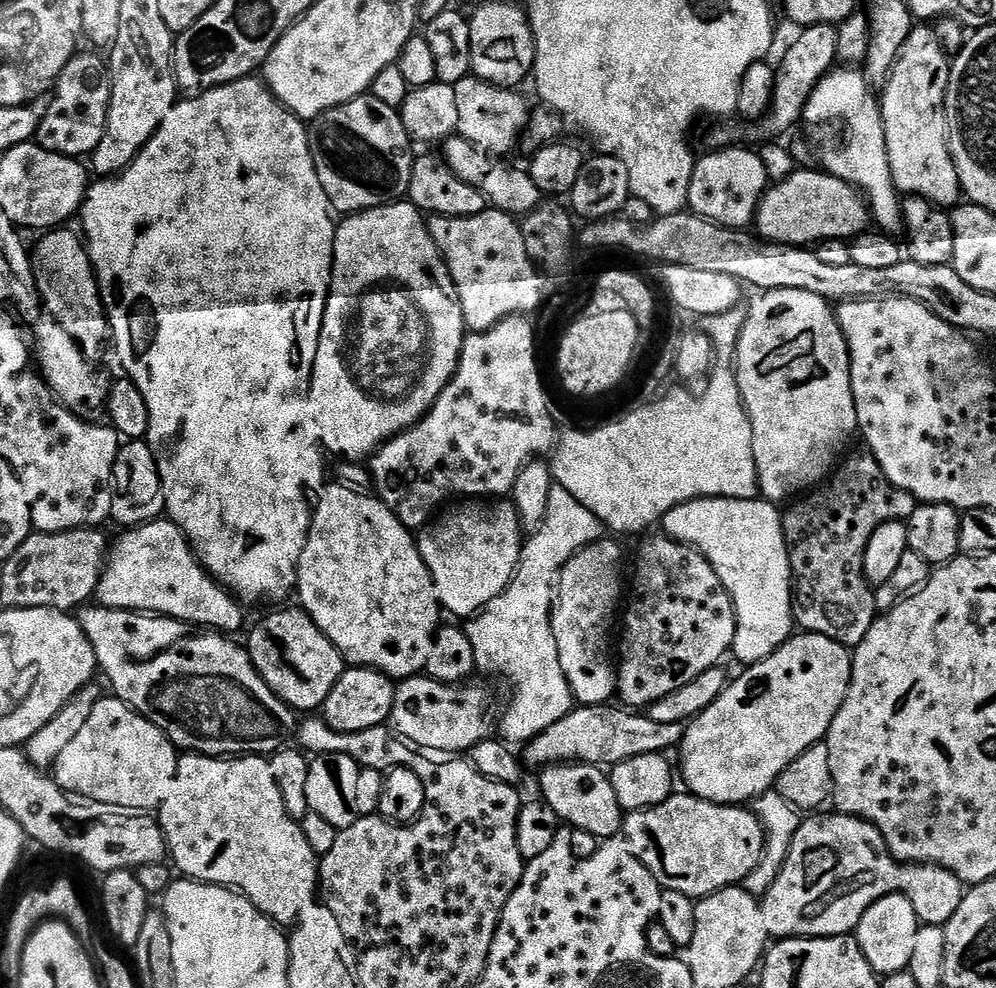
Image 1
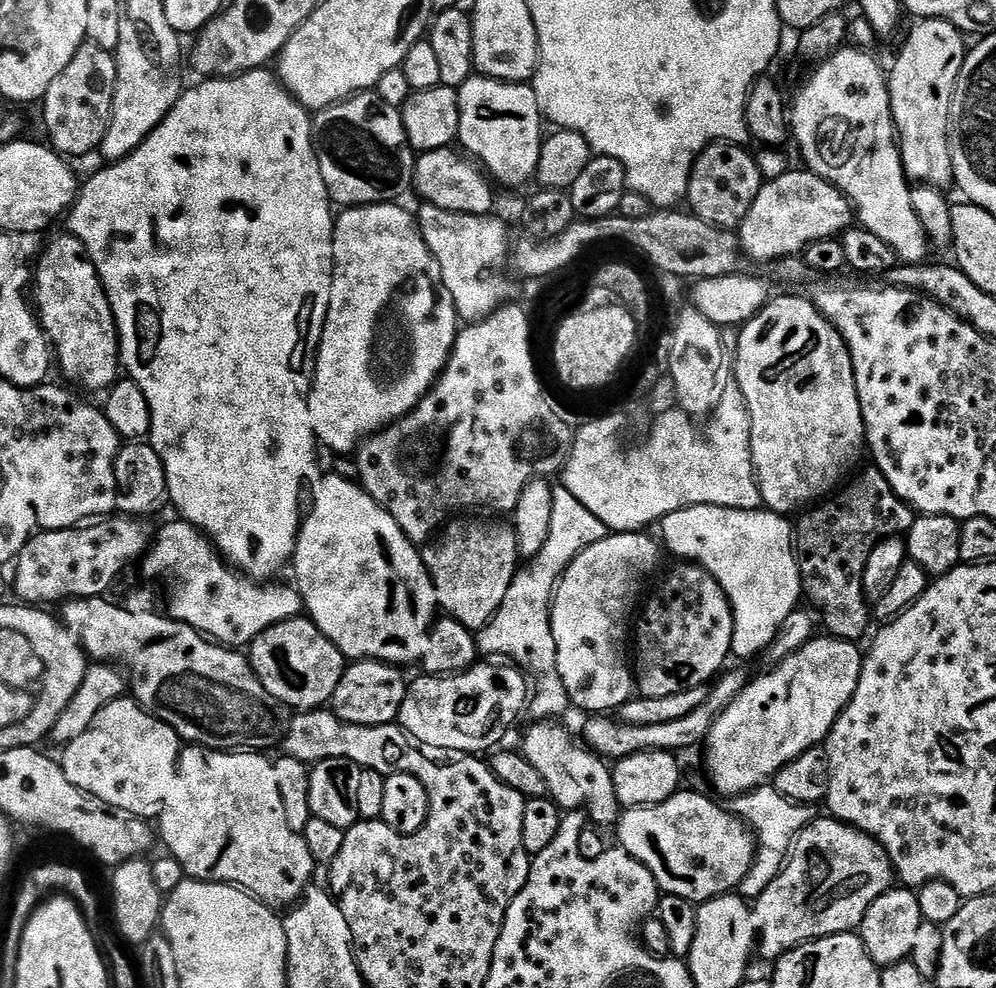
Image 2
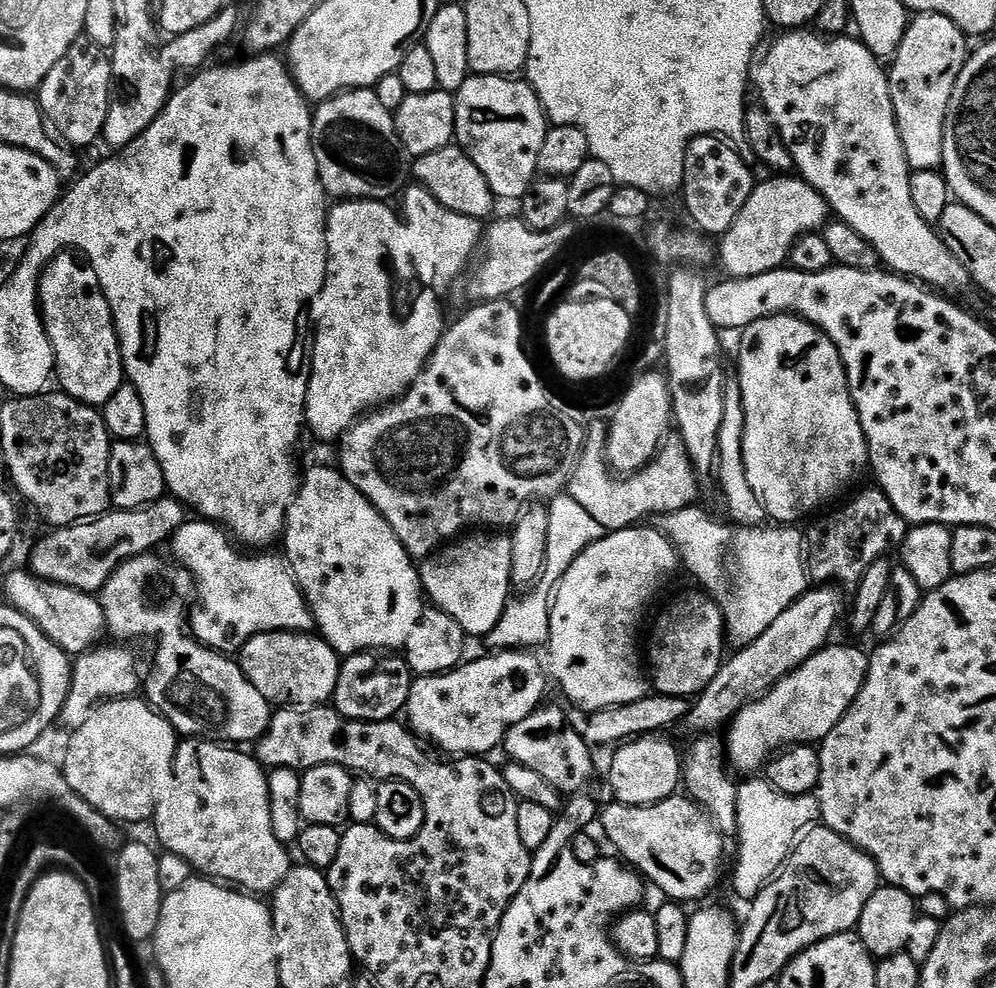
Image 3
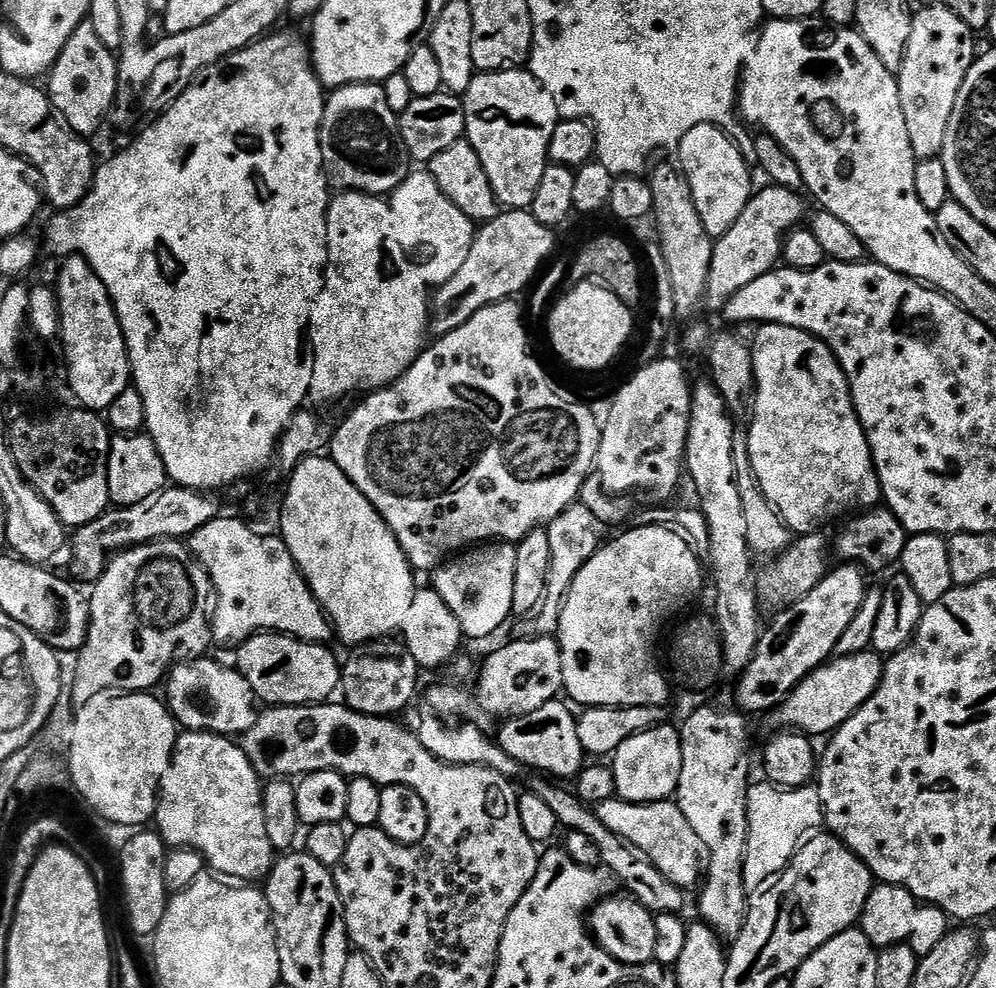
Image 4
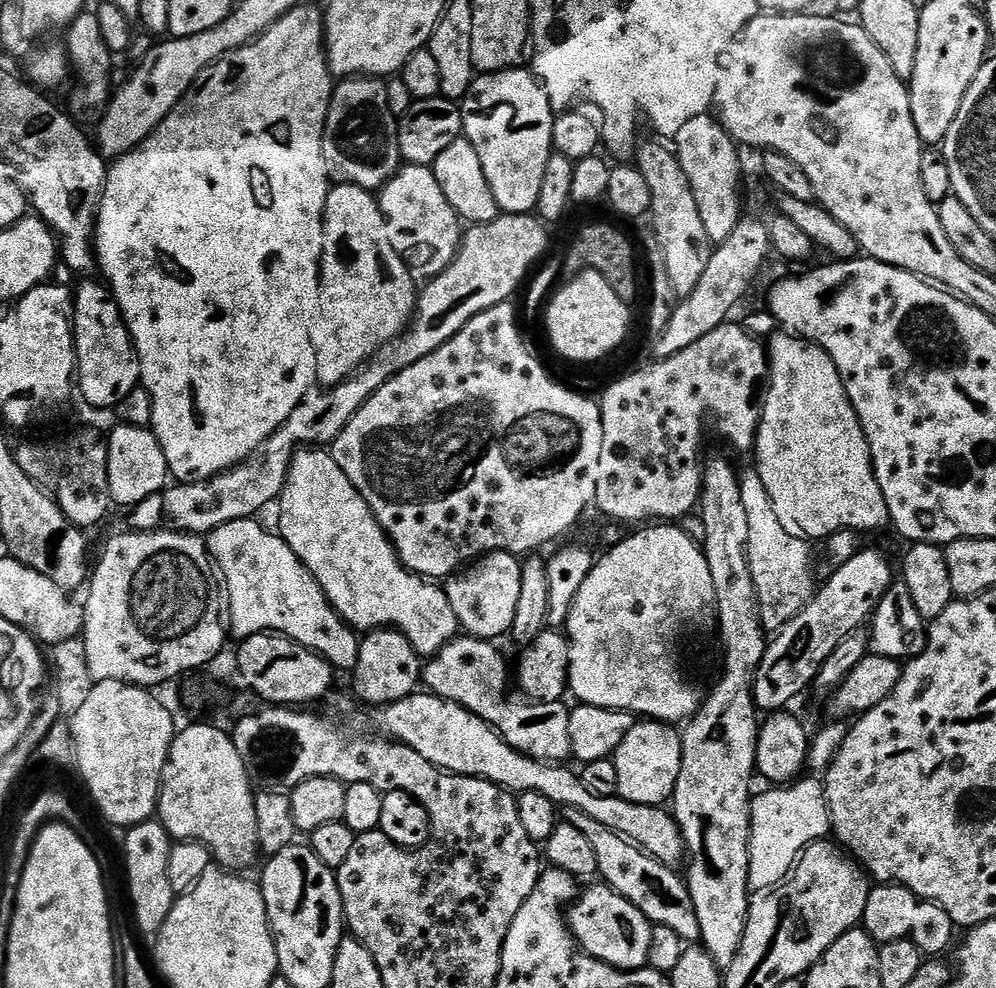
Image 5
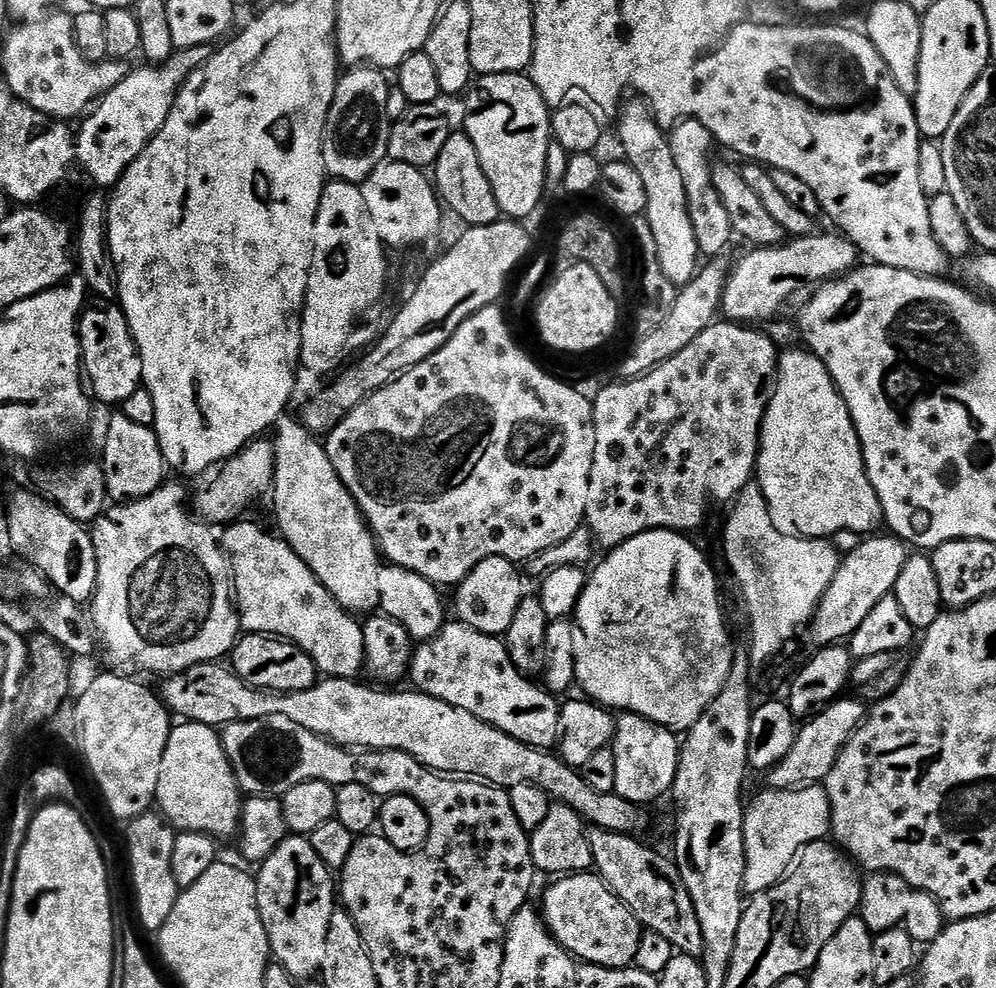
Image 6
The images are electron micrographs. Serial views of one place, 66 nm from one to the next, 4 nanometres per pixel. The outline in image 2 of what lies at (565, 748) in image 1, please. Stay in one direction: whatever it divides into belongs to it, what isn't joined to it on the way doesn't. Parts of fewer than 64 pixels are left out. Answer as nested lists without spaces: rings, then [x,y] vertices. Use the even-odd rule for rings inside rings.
[[[725,671],[711,685],[706,702],[702,702],[702,706],[698,706],[698,710],[690,710],[690,714],[686,714],[686,718],[674,718],[674,722],[658,722],[654,726],[630,726],[629,724],[621,724],[619,719],[613,718],[611,715],[596,714],[589,719],[592,721],[584,728],[583,743],[597,756],[615,762],[639,752],[680,754],[683,748],[692,748],[699,740],[700,743],[707,741],[712,724],[720,716],[720,713],[726,710],[726,706],[730,706],[730,702],[739,694],[746,683],[746,676],[743,676],[742,673],[727,672]]]

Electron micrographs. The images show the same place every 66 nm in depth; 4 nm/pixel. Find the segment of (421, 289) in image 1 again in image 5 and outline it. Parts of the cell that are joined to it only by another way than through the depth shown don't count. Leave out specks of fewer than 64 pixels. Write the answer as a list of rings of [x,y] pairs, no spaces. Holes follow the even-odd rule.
[[[336,184],[329,187],[326,206],[324,207],[324,245],[322,246],[322,258],[320,259],[320,290],[322,299],[319,301],[320,321],[311,325],[312,349],[316,355],[316,380],[321,385],[331,386],[341,384],[347,380],[364,361],[370,359],[383,344],[390,340],[397,340],[404,329],[412,323],[412,315],[416,313],[416,297],[418,295],[418,284],[412,281],[409,265],[404,263],[404,259],[396,253],[394,246],[390,246],[390,238],[386,230],[384,215],[380,209],[379,199],[369,189],[359,188],[353,184]]]

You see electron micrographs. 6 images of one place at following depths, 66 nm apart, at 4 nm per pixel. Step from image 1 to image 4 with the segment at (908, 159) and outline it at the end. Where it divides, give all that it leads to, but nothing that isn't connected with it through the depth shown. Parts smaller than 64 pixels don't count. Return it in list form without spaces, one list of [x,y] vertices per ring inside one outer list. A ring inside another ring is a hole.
[[[925,6],[912,18],[910,42],[906,48],[904,62],[900,67],[900,97],[902,98],[902,114],[906,114],[906,130],[910,130],[910,142],[917,161],[937,159],[944,151],[946,130],[950,126],[950,118],[954,114],[954,106],[958,102],[958,94],[970,66],[976,61],[977,33],[954,10]]]

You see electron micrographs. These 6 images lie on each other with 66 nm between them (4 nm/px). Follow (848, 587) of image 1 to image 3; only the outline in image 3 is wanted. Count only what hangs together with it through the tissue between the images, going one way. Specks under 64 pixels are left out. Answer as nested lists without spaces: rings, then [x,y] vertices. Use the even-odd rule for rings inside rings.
[[[871,486],[860,492],[849,504],[829,514],[825,520],[817,519],[812,529],[806,532],[806,567],[808,575],[817,585],[839,586],[859,584],[865,570],[875,560],[904,543],[906,522],[894,510],[887,494],[879,487]]]

